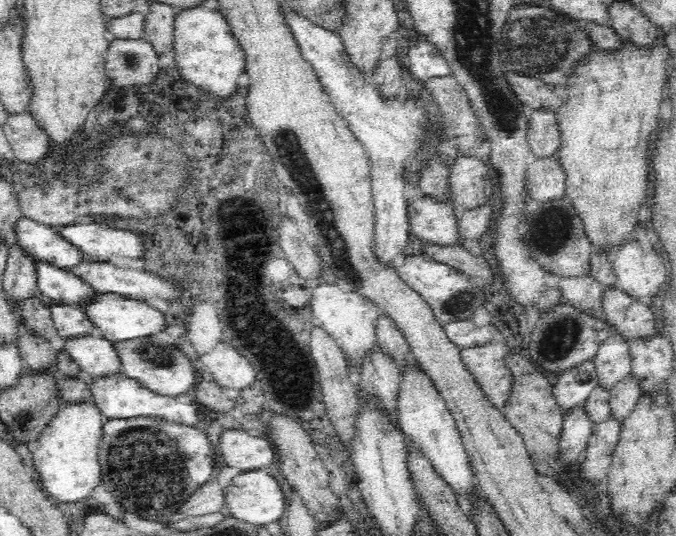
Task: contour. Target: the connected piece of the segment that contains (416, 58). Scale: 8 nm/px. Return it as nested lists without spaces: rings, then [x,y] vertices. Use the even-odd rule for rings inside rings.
[[[428,39],[419,40],[415,46],[410,46],[407,56],[407,68],[413,79],[424,82],[452,74],[450,63],[442,55],[442,49]]]

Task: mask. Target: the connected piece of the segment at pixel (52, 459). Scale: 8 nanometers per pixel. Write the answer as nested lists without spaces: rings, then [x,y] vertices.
[[[94,400],[64,402],[36,438],[39,446],[32,454],[32,464],[40,473],[40,481],[42,481],[44,489],[50,495],[54,495],[58,502],[82,501],[91,495],[93,488],[100,482],[99,448],[105,421],[102,411],[98,409]]]

